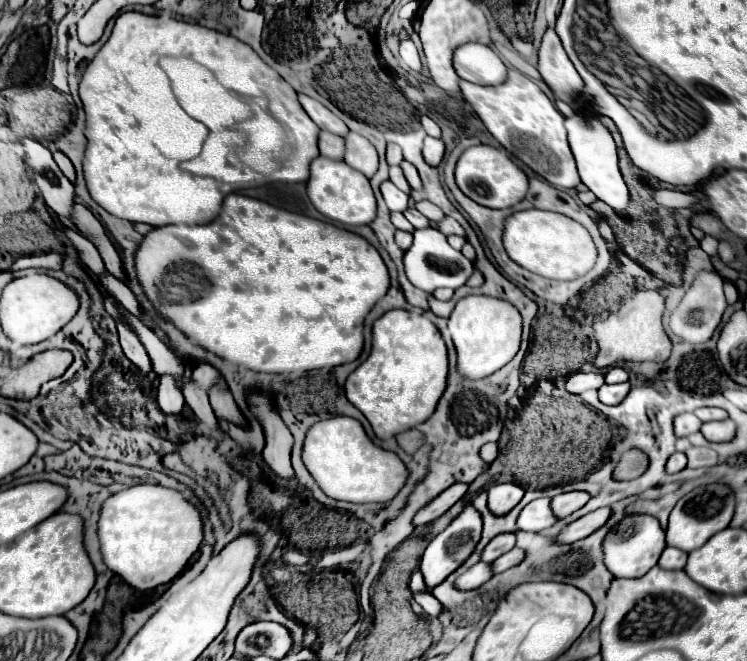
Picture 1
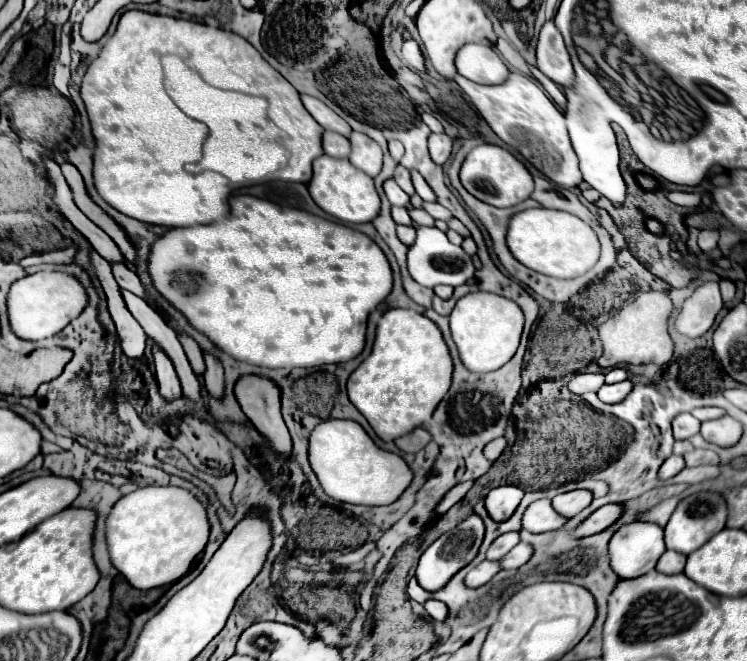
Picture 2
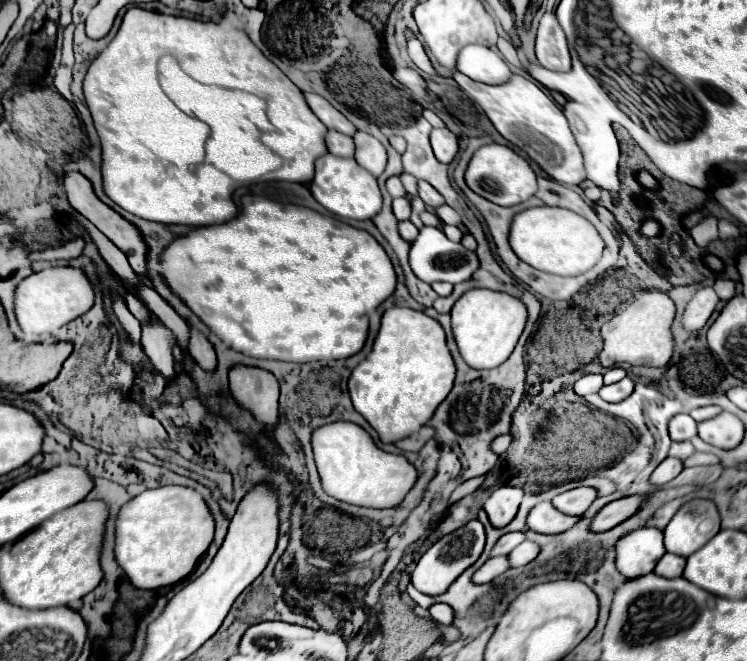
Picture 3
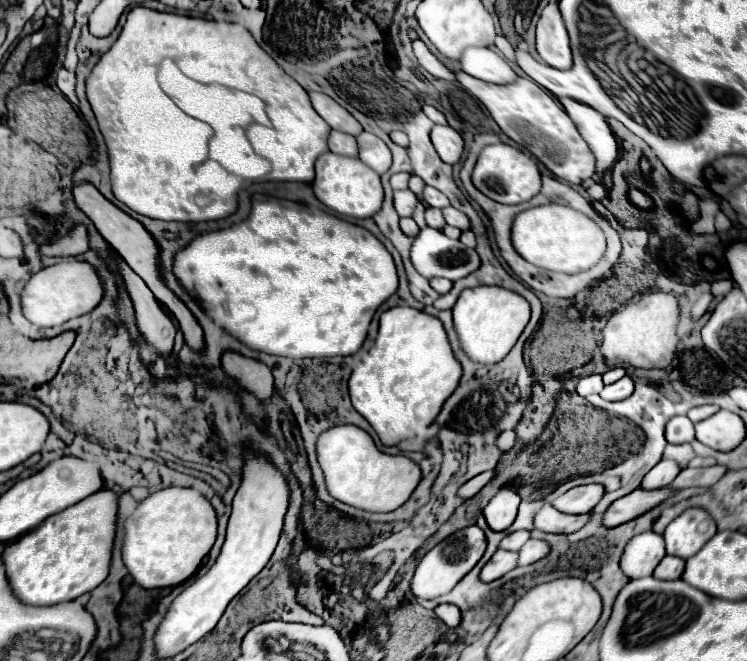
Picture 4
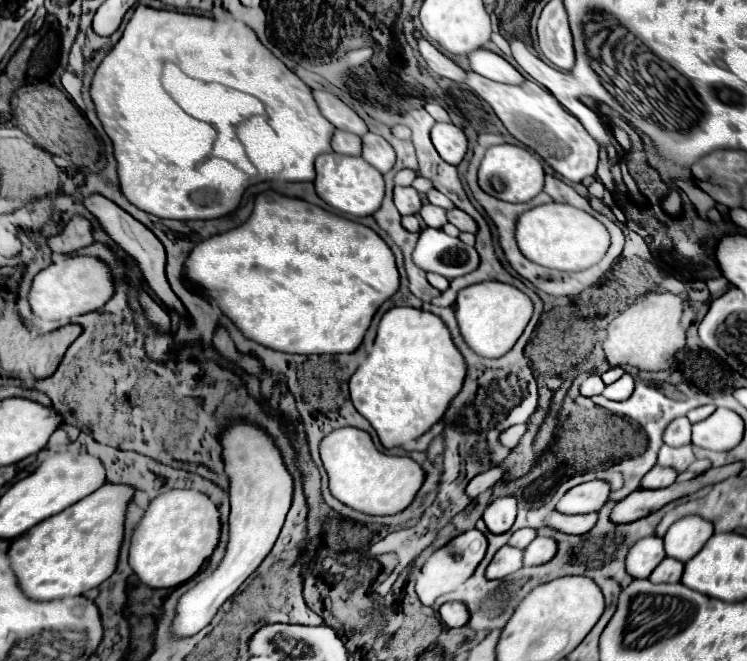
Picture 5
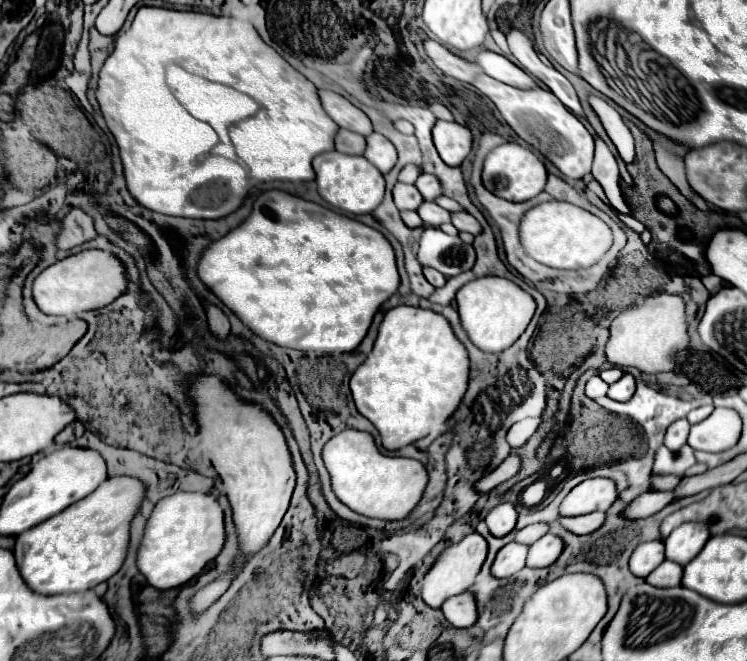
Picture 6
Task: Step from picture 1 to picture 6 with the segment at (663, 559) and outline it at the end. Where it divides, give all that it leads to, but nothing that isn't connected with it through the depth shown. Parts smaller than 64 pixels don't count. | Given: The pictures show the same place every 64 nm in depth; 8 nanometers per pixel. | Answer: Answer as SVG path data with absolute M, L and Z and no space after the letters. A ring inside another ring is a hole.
M664 560L648 578L646 582L658 588L670 588L670 586L680 586L682 580L682 566L672 562L672 560Z

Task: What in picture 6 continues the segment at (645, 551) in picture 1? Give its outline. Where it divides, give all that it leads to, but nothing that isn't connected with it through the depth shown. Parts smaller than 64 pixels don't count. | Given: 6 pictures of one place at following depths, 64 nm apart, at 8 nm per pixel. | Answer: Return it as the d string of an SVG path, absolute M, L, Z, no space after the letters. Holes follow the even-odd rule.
M650 540L638 544L630 556L630 572L638 578L646 578L660 562L664 562L664 544L662 540Z

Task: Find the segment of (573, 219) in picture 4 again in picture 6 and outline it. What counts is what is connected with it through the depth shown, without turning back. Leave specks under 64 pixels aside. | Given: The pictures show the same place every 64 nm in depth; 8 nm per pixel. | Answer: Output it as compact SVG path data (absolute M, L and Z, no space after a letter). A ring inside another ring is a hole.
M544 202L530 208L520 220L520 242L536 262L560 268L580 270L596 264L612 246L612 230L594 214L568 202Z

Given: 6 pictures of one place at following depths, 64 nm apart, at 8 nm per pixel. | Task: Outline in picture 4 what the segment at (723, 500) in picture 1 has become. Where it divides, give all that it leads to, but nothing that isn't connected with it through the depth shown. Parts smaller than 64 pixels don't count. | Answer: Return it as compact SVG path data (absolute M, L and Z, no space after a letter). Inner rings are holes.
M688 508L666 526L666 554L686 560L694 556L716 530L714 518L704 508Z

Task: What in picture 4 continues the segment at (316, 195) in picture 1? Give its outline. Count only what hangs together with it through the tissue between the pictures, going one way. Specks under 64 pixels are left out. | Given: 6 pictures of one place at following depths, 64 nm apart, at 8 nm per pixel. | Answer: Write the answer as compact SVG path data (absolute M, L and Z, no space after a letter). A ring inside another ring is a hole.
M326 152L316 160L316 178L312 182L312 190L322 204L326 204L328 208L332 208L342 216L352 218L374 216L380 210L384 198L380 176L372 168L362 164L358 158L338 156L332 152Z

